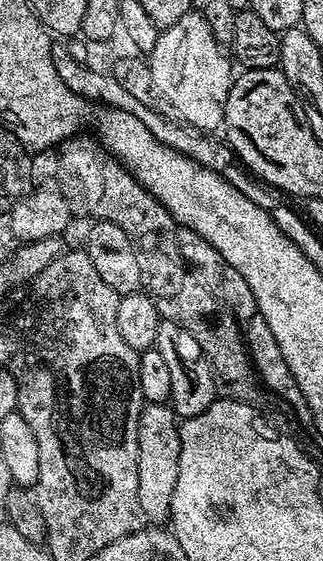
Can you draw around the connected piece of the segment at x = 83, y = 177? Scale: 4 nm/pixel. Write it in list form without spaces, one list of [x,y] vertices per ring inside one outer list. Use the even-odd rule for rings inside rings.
[[[78,136],[51,149],[32,155],[32,178],[36,183],[54,185],[68,199],[70,209],[87,220],[93,220],[93,198],[105,198],[105,161],[111,157],[92,137]]]

